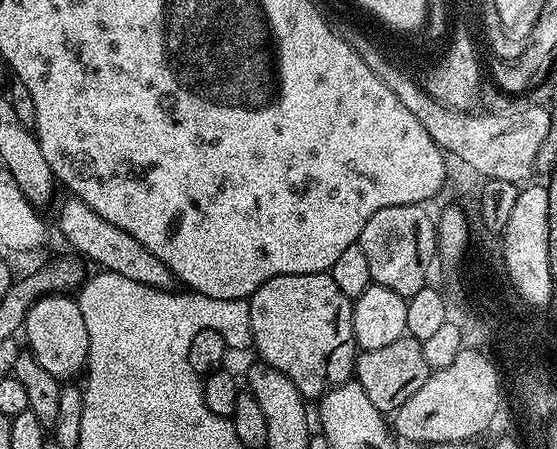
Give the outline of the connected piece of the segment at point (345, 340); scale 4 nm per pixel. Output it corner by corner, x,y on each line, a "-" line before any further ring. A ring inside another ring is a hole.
327,272
323,273
299,273
298,275
278,275
274,279
270,279
266,283
262,283
262,287
258,287
253,291
252,296
247,298
250,307
250,331
252,332
252,345
261,362
270,367
274,367
278,371
282,371
282,375
286,375
286,379
290,379
290,383
294,383
294,387
298,387
298,391
305,399
319,399
324,394
329,393
334,387
344,385
347,381
353,380
354,370
356,368
356,359
358,356
358,346
356,344
356,336
354,335
354,327
352,326
352,301
346,295
342,295
342,291
338,291
338,283
334,283
334,279

